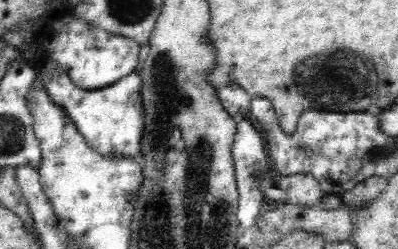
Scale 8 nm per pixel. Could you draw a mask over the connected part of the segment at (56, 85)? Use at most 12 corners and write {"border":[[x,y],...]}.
{"border":[[40,64],[37,75],[87,144],[140,154],[139,71],[97,90]]}

